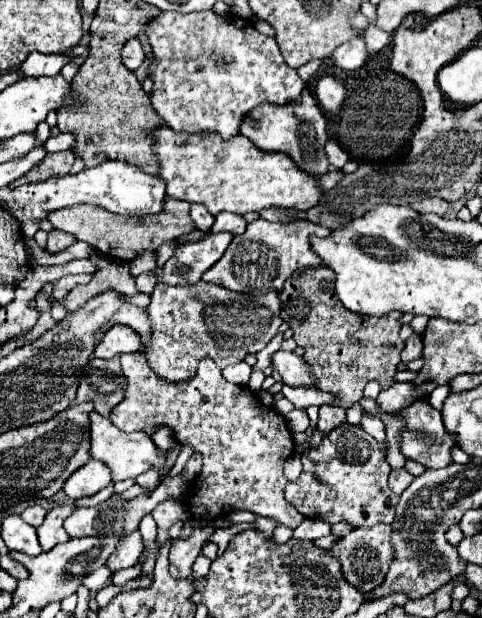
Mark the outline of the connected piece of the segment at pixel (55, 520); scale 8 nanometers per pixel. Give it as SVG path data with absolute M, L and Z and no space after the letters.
M62 503L62 505L56 505L54 509L50 509L46 513L44 523L36 529L40 545L42 545L42 551L50 551L58 543L64 543L64 541L70 539L66 529L64 529L64 521L66 521L68 515L74 513L74 509L76 509L74 503L70 503L70 505Z

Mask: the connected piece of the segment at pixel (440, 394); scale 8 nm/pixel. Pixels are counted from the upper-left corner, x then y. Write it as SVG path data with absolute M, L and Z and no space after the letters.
M448 383L441 385L440 387L437 387L428 397L428 402L431 405L434 405L434 408L441 410L443 406L443 402L446 399L446 397L450 393L450 387Z

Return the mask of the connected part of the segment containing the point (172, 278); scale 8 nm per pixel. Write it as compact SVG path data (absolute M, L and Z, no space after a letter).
M208 233L198 243L178 245L174 255L162 267L154 269L156 281L168 285L200 281L202 275L224 255L230 241L232 235L228 233Z

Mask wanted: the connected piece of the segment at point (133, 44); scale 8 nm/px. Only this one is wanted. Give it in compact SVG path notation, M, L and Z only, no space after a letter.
M136 37L130 39L130 41L124 45L124 49L122 49L122 63L124 63L130 71L136 71L136 69L144 63L144 59L146 59L146 55L144 55L144 49L142 49L140 41L138 41Z

